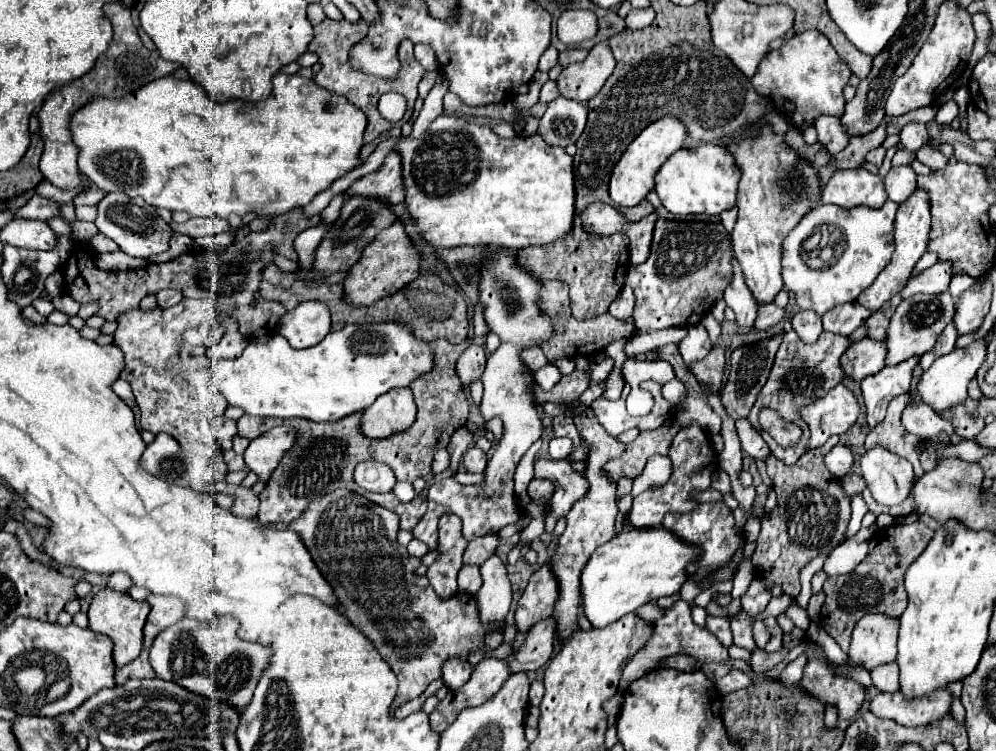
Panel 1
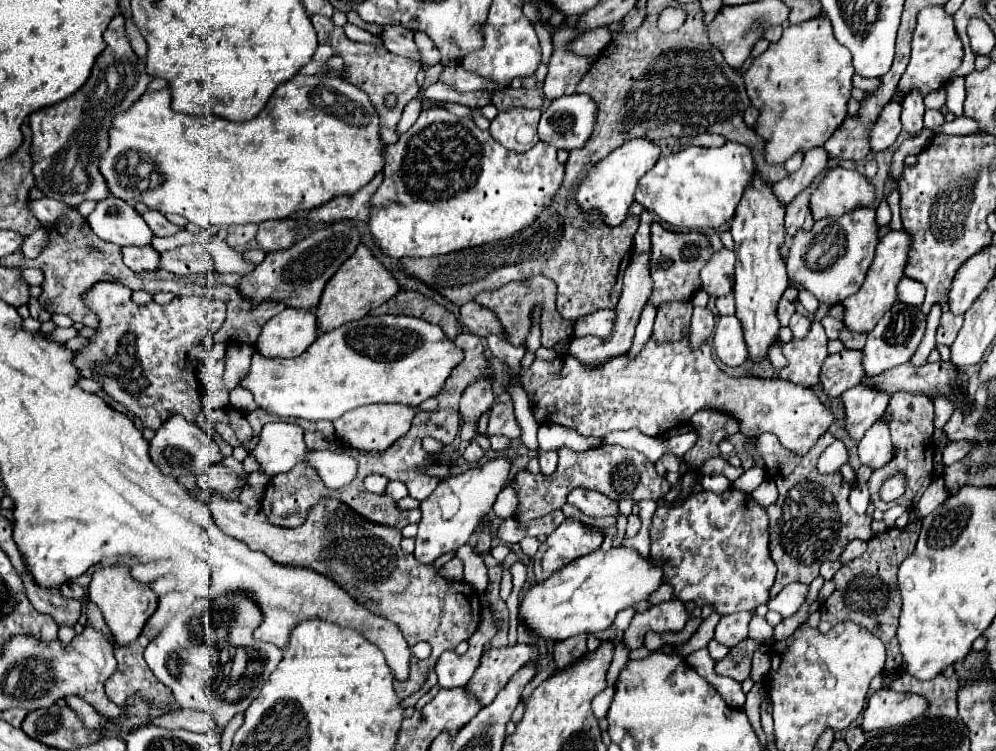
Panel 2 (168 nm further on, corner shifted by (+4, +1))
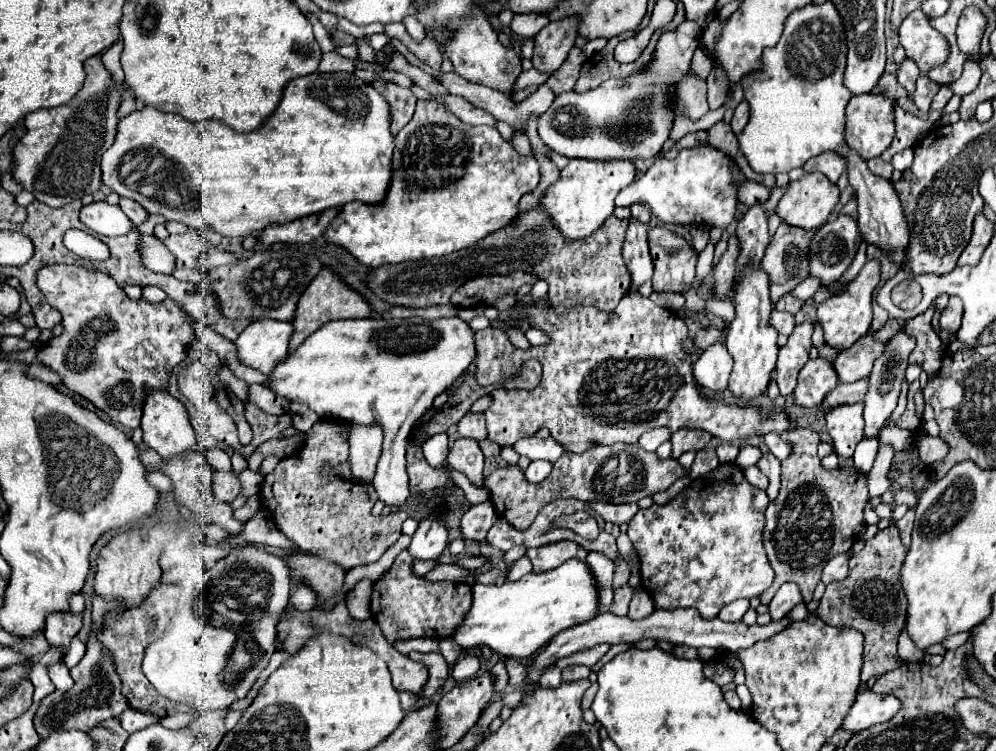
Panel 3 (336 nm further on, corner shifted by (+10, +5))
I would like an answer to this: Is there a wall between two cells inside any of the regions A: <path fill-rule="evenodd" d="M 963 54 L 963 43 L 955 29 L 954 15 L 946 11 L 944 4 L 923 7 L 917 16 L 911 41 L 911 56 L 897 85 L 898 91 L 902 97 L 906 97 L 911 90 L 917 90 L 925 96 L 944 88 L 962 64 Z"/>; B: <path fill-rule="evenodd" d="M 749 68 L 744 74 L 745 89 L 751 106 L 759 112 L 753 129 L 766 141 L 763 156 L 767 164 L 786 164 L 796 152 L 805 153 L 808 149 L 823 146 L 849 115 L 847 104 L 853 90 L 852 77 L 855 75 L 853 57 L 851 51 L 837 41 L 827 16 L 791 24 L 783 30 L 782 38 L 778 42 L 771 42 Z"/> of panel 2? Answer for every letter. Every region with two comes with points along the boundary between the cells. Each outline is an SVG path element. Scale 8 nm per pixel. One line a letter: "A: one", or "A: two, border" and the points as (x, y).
A: one
B: one

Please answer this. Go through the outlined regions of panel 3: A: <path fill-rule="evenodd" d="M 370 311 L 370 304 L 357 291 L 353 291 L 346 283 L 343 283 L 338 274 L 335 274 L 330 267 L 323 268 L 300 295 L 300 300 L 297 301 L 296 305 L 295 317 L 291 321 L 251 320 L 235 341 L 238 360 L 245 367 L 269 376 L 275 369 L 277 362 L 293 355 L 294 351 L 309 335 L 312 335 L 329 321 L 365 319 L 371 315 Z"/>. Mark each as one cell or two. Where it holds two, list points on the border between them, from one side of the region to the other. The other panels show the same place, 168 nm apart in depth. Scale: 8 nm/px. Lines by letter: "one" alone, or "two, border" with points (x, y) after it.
A: two, border (291, 321), (292, 331), (288, 341), (287, 355)

